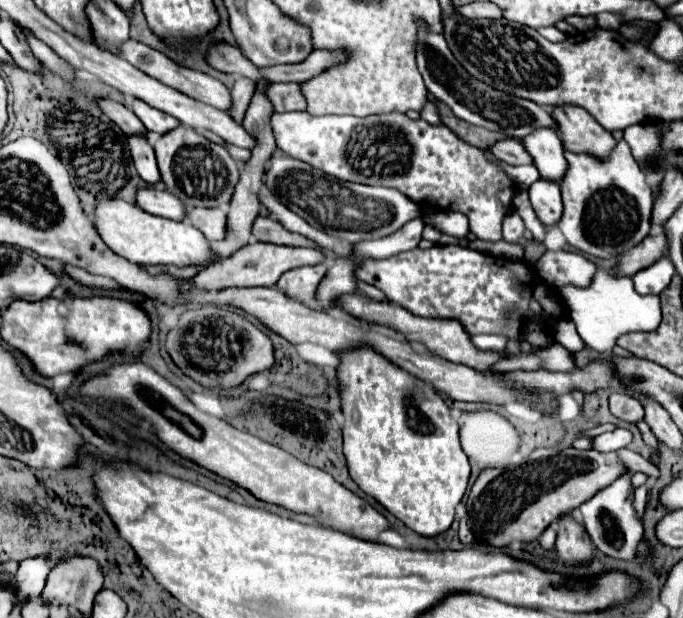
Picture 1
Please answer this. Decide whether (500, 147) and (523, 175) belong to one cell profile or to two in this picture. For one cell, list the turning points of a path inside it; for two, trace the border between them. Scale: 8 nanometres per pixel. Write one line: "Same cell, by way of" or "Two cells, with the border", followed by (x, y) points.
Two cells, with the border (494, 159), (501, 160), (502, 162), (505, 162), (507, 165), (510, 166), (533, 165)

